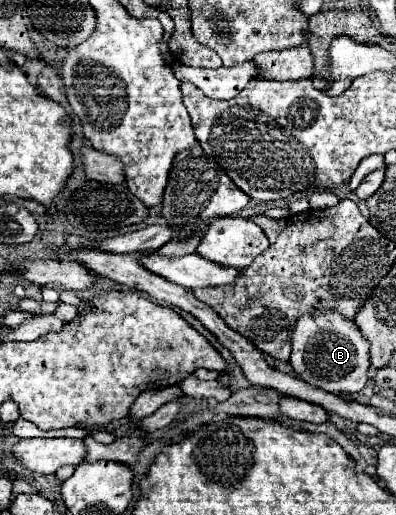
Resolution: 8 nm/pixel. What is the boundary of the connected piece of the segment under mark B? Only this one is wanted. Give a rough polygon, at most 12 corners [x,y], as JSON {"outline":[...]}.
{"outline":[[329,310],[301,316],[289,362],[331,394],[365,386],[369,344]]}

